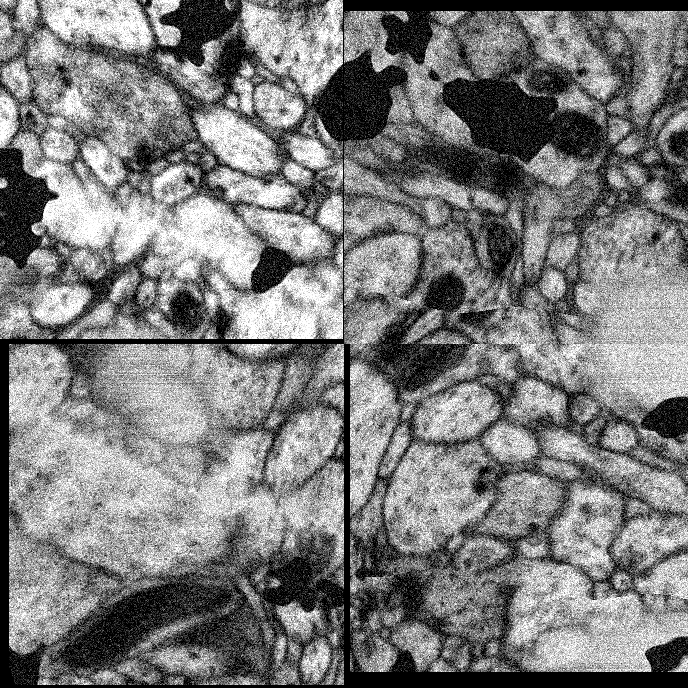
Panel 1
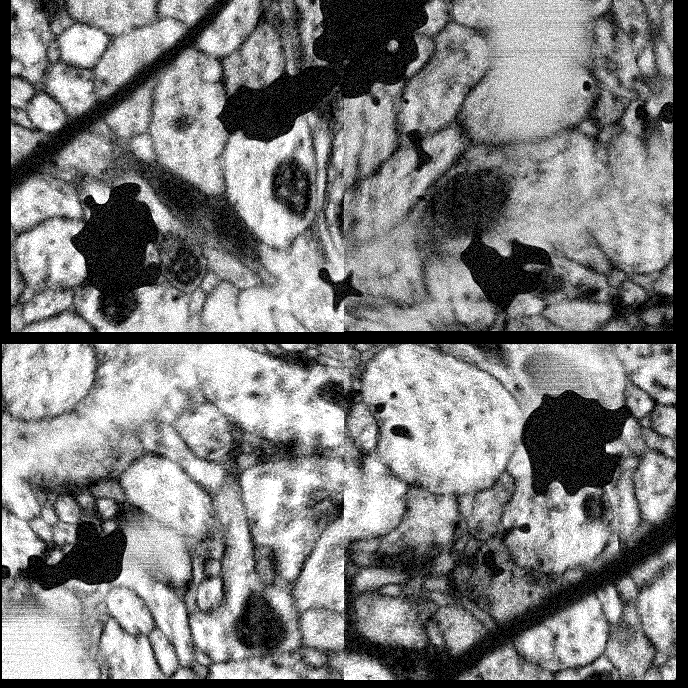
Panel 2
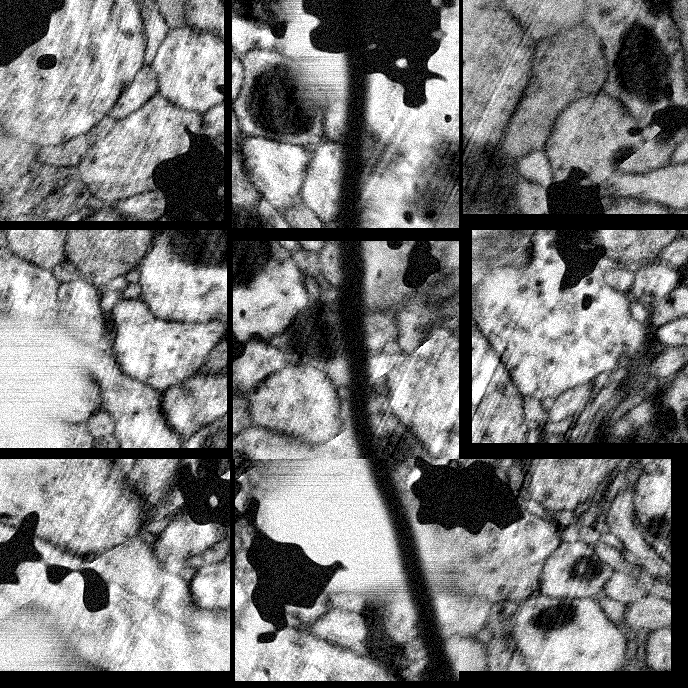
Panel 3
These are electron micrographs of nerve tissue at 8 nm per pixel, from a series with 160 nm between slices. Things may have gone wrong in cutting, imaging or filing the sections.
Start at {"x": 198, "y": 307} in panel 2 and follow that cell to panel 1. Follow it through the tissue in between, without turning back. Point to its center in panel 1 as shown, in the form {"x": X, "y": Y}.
{"x": 539, "y": 214}

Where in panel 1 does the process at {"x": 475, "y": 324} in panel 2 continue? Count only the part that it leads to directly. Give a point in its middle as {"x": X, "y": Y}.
{"x": 315, "y": 661}

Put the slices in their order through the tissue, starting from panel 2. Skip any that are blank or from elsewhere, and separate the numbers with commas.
2, 1, 3

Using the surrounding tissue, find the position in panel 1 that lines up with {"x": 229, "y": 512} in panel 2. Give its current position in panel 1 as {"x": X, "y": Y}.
{"x": 318, "y": 153}

